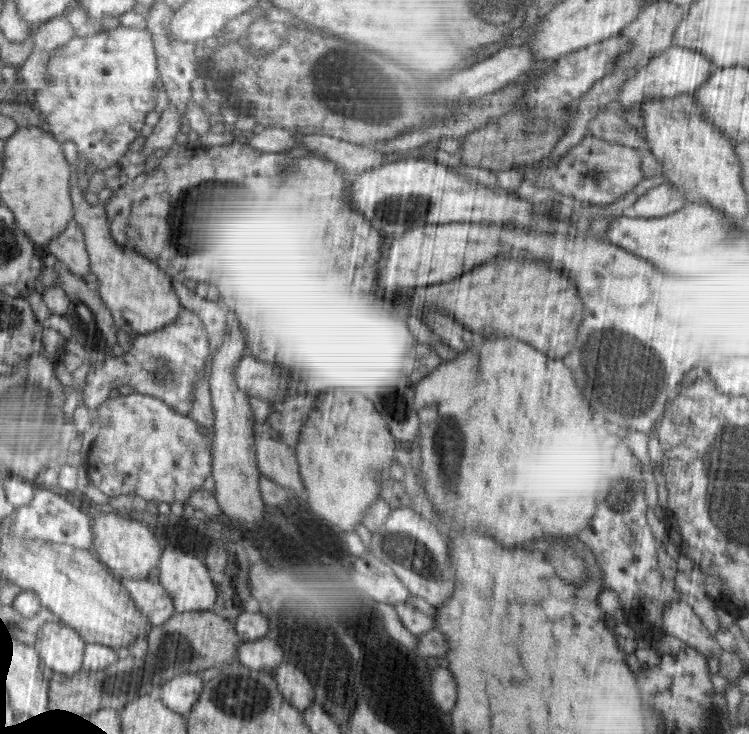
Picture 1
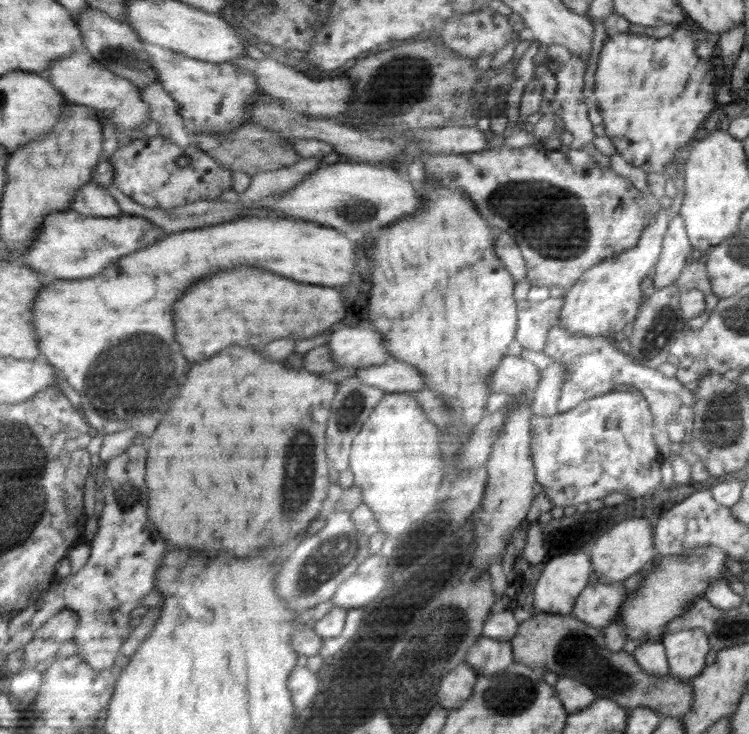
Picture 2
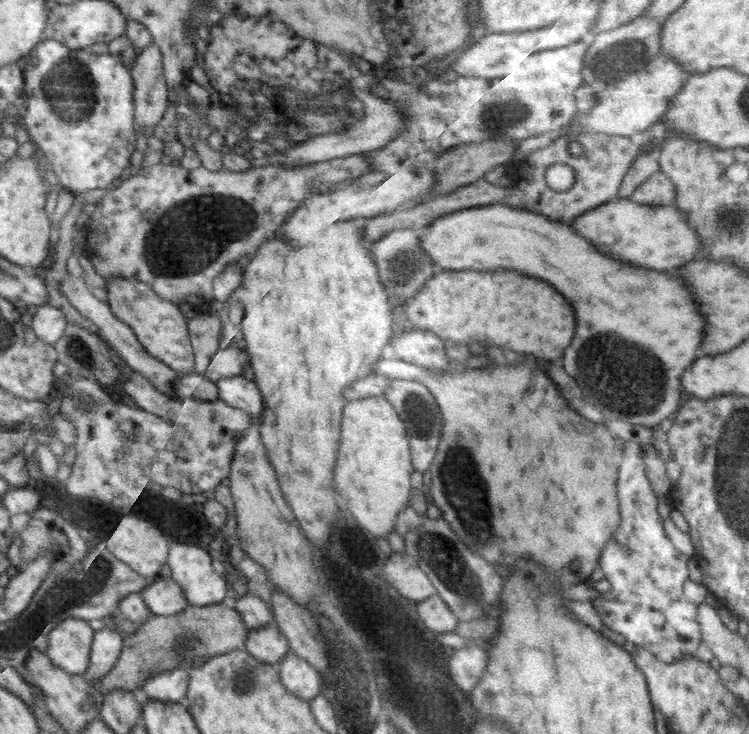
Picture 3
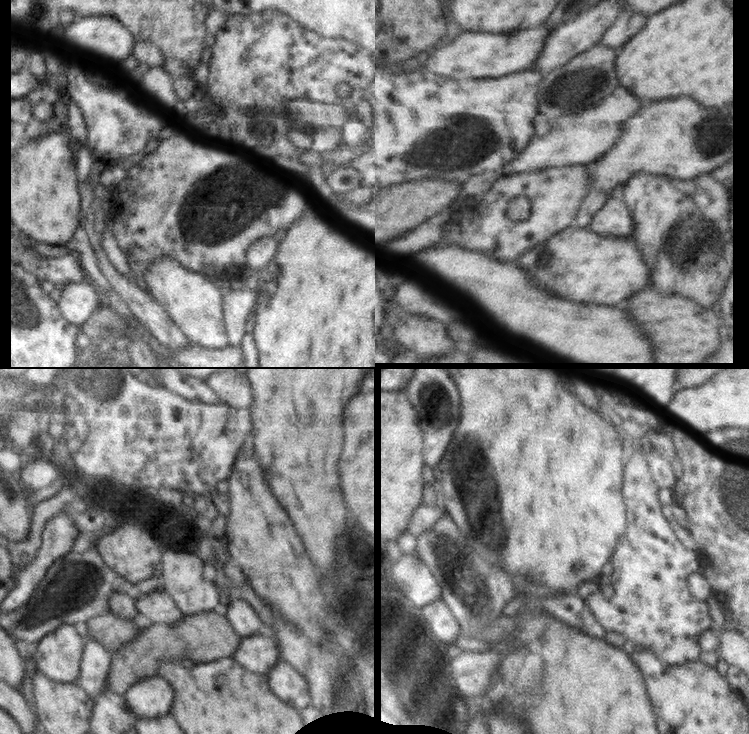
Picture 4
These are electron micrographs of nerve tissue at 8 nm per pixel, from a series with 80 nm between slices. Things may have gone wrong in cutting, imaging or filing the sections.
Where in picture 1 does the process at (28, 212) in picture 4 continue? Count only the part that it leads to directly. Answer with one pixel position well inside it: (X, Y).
(36, 186)

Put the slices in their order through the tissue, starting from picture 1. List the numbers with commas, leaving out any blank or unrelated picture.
1, 2, 3, 4

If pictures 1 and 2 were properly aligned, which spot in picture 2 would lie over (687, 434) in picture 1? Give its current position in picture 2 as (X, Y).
(61, 434)

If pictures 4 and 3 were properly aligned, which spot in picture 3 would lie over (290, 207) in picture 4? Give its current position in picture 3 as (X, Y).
(255, 244)

